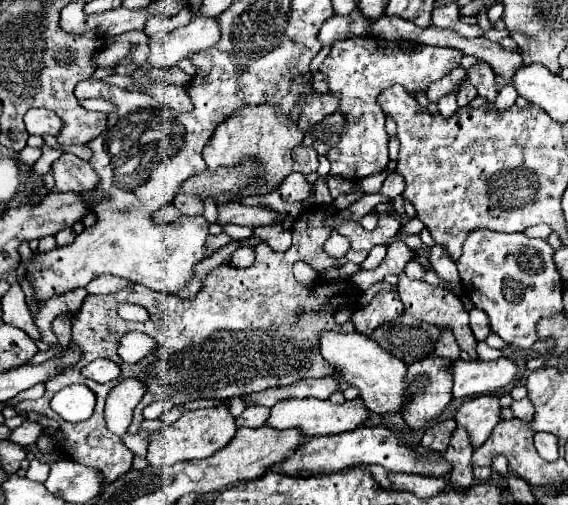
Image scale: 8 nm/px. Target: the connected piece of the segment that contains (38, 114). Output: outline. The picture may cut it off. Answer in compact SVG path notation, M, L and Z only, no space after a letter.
M34 108L34 110L26 112L24 122L26 122L28 134L38 134L38 136L52 134L52 136L58 136L58 132L62 130L62 120L54 112L50 112L46 108Z

